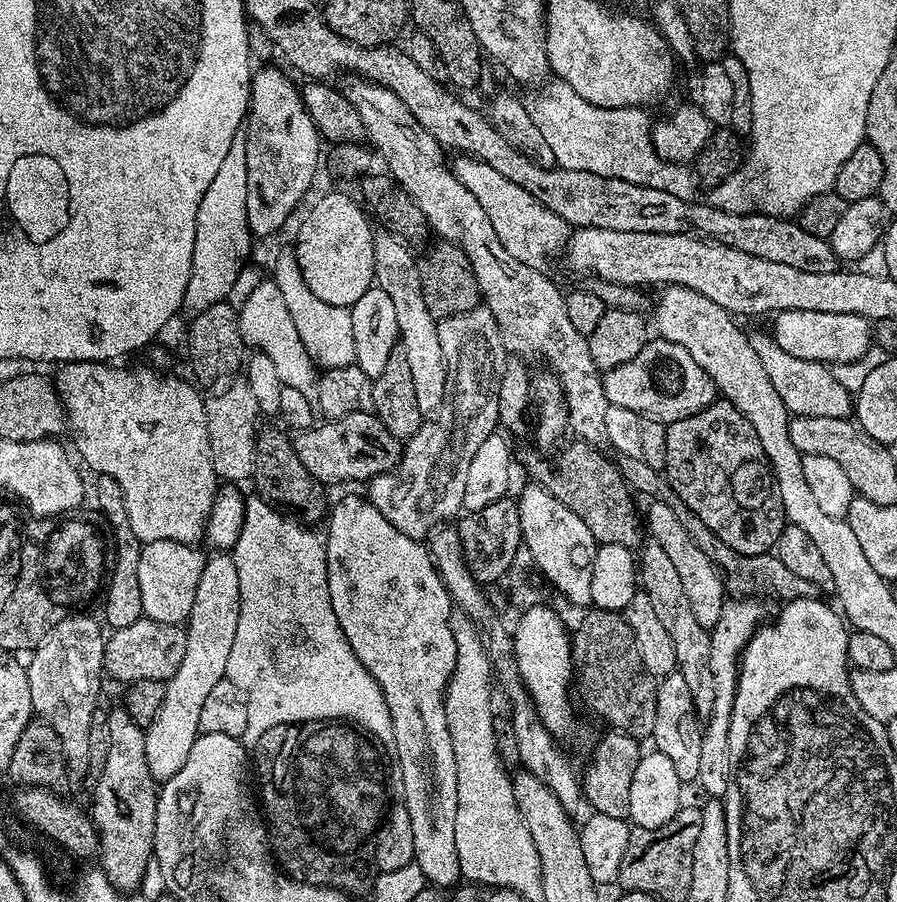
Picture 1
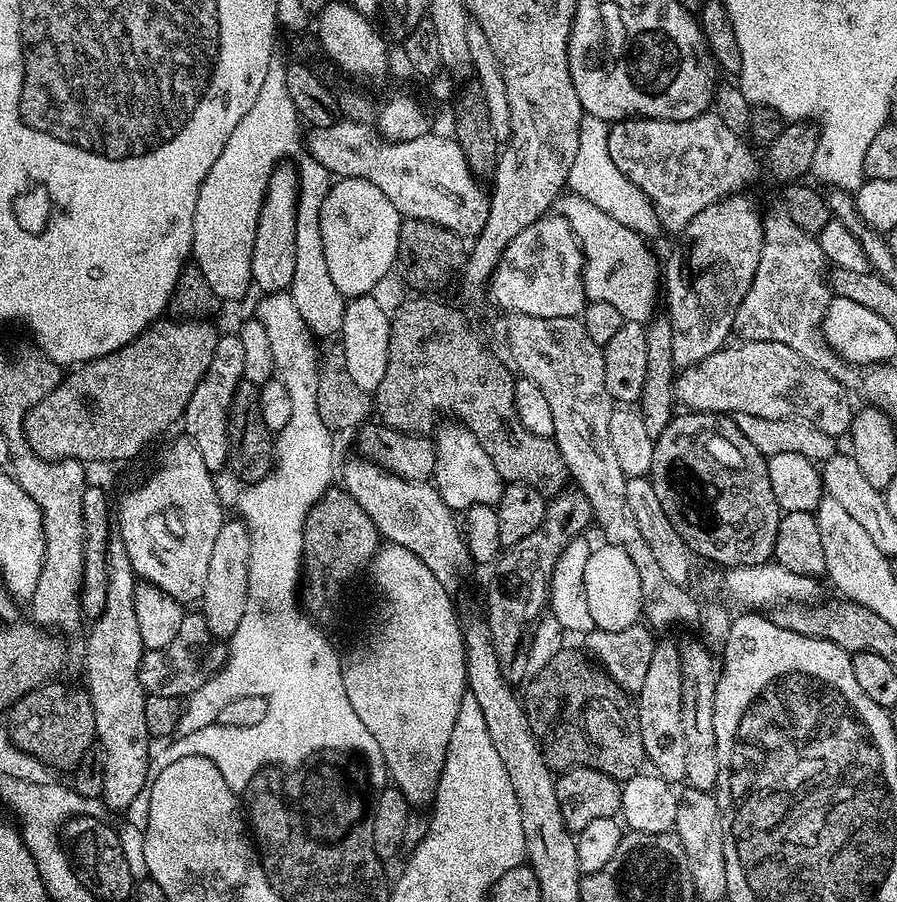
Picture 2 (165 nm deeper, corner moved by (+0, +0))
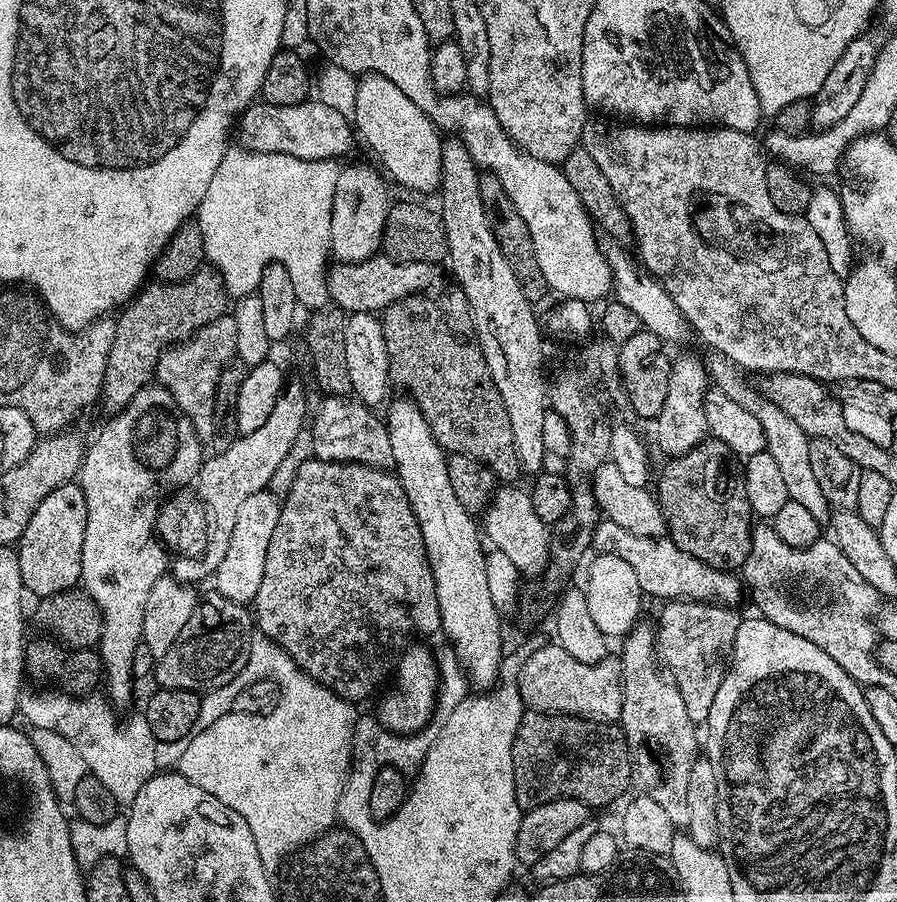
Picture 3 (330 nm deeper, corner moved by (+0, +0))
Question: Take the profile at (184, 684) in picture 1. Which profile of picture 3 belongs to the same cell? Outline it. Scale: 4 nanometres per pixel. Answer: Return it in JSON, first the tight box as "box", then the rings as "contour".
{"box":[214,490,281,606],"contour":[[[265,490],[258,494],[250,494],[246,503],[238,509],[234,535],[230,538],[226,558],[222,558],[214,573],[215,591],[230,598],[230,602],[248,606],[255,601],[258,586],[262,582],[262,570],[266,570],[266,550],[270,547],[270,534],[274,534],[274,526],[278,526],[281,503],[281,497],[277,493]]]}

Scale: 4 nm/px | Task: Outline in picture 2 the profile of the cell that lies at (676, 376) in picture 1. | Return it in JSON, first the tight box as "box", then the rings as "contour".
{"box":[674,341,854,438],"contour":[[[743,341],[741,348],[725,346],[719,348],[710,358],[701,364],[694,364],[683,369],[674,380],[676,398],[685,409],[694,412],[718,412],[721,414],[754,414],[758,418],[774,418],[775,420],[805,420],[813,424],[822,434],[830,434],[833,438],[847,433],[852,426],[854,407],[848,401],[849,393],[843,384],[838,383],[826,370],[818,370],[802,354],[790,350],[790,346],[782,346],[782,342]]]}

